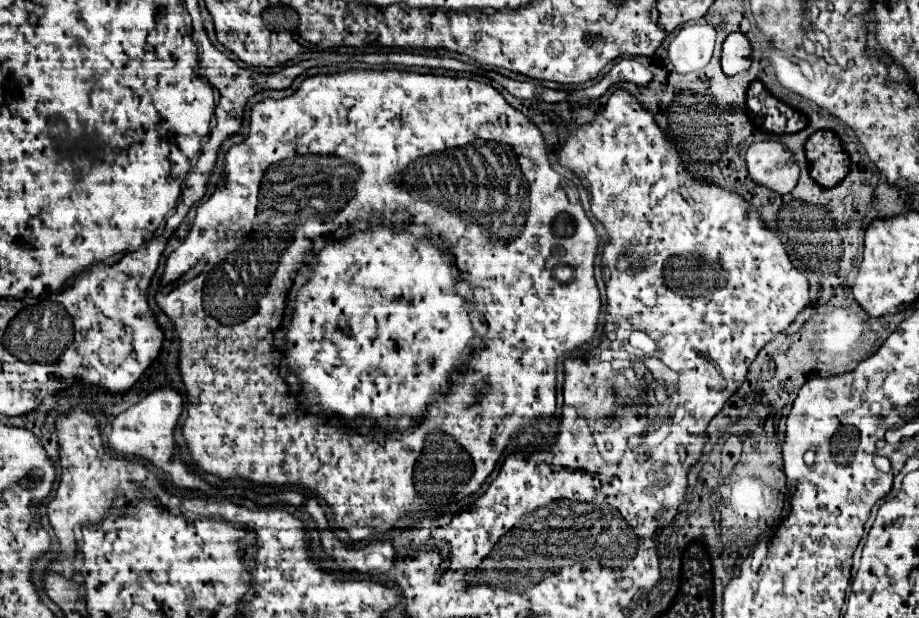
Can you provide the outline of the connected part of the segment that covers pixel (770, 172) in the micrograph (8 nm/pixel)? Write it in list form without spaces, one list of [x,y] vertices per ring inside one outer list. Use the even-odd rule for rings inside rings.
[[[778,140],[754,142],[746,152],[746,164],[754,182],[780,194],[792,192],[800,176],[794,154]]]

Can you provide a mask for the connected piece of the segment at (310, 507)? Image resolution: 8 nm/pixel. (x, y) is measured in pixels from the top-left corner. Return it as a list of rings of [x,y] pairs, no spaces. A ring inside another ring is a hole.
[[[310,498],[304,505],[306,512],[312,516],[313,520],[319,527],[330,527],[329,523],[322,511],[322,508],[316,498]]]

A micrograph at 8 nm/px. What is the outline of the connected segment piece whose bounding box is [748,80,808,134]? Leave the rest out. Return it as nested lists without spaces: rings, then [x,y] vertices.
[[[758,80],[748,88],[748,112],[756,128],[772,134],[800,132],[808,124],[802,112],[774,98]]]

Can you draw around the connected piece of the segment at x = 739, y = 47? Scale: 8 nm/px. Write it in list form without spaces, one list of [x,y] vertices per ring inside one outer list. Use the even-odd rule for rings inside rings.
[[[732,32],[722,46],[722,70],[728,76],[734,76],[742,70],[750,68],[750,56],[752,56],[752,46],[748,38],[740,32]]]

